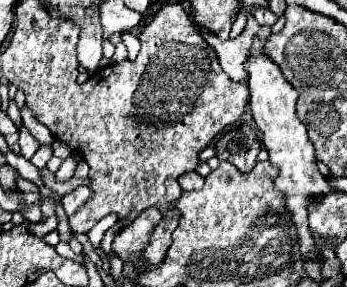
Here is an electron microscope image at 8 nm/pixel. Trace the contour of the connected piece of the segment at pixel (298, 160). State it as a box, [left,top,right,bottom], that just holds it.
[245,37,331,257]

